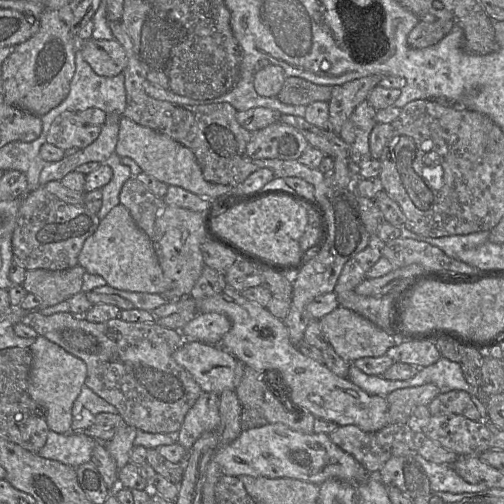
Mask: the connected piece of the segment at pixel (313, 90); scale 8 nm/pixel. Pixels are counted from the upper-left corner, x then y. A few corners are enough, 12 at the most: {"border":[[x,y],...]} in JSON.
{"border":[[287,76],[277,95],[282,103],[329,102],[332,87]]}

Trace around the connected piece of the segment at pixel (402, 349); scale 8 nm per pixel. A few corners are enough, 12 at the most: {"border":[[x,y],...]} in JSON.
{"border":[[398,341],[394,362],[422,368],[441,354],[432,341]]}

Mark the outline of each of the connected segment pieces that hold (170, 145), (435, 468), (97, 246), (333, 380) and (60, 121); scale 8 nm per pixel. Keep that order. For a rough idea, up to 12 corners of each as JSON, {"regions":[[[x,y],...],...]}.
{"regions":[[[119,118],[115,152],[143,172],[218,202],[234,187],[204,179],[194,153]],[[419,453],[432,492],[475,493],[486,485],[471,484],[450,464],[437,464]],[[116,205],[78,265],[116,289],[168,290],[151,240]],[[227,287],[195,300],[227,316],[221,347],[276,371],[315,418],[376,432],[385,396],[366,393],[303,355],[285,323]],[[65,111],[48,143],[72,154],[93,143],[101,126]]]}

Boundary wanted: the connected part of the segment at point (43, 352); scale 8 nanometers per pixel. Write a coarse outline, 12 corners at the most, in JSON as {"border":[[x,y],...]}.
{"border":[[42,336],[31,346],[30,397],[48,428],[71,432],[87,378],[81,359]]}

